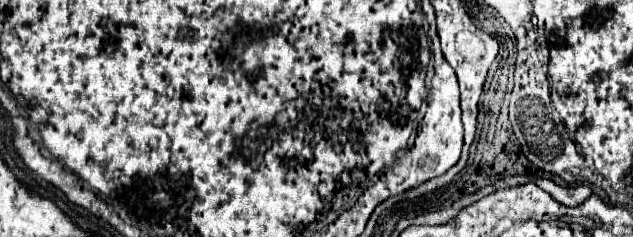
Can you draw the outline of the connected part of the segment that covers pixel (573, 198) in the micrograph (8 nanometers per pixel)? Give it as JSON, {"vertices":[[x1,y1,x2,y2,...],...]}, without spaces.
{"vertices":[[541,178,541,188,545,192,549,192,559,204,571,206,571,208,579,206,581,202,585,202,585,198,591,196,591,188,589,186,577,186,577,188,567,186,567,188,563,188,563,186,557,186,555,182,547,180,547,178]]}

